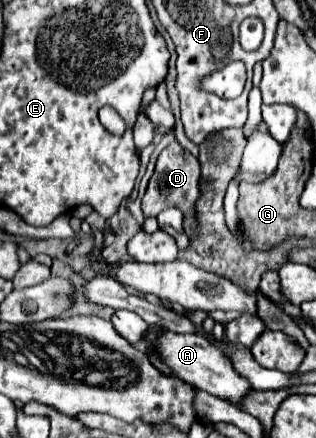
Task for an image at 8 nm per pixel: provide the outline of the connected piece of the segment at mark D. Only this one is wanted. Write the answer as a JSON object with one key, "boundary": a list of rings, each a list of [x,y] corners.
{"boundary":[[[172,141],[160,155],[154,169],[154,175],[148,183],[146,195],[142,199],[142,211],[146,217],[158,217],[166,207],[178,207],[184,213],[184,233],[194,239],[198,235],[198,213],[196,203],[200,199],[200,163],[188,151],[180,147],[178,141]]]}

